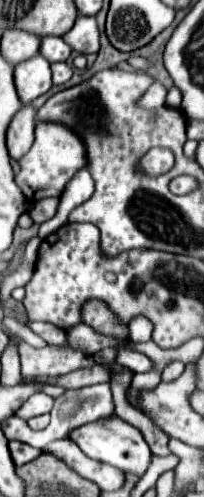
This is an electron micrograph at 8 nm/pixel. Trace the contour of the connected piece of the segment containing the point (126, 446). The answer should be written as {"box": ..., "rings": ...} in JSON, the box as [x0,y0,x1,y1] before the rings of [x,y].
{"box":[68,413,152,477],"rings":[[[114,413],[108,415],[108,417],[102,417],[94,423],[86,423],[86,425],[80,425],[80,427],[72,429],[68,433],[68,439],[72,439],[88,457],[98,459],[98,461],[106,461],[106,463],[110,463],[110,465],[114,465],[122,471],[140,473],[140,477],[148,469],[148,463],[150,463],[150,457],[152,457],[150,447],[144,441],[142,433],[136,427],[122,421],[120,417],[116,417]]]}

